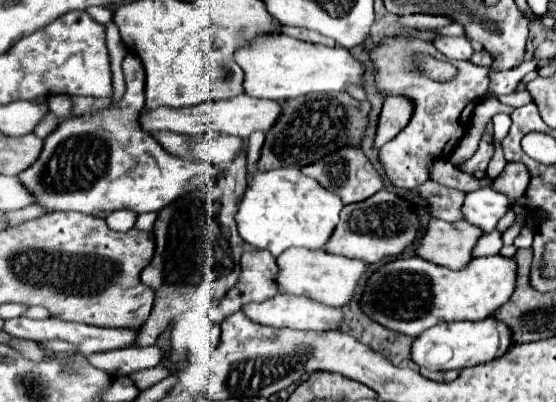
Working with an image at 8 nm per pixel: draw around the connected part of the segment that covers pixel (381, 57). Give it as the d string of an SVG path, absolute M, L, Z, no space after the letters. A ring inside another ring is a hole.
M391 38L385 44L381 44L379 48L375 48L371 52L371 58L373 58L375 66L377 66L377 90L383 92L385 96L403 94L403 96L407 96L407 98L411 98L415 102L415 114L413 114L411 122L405 126L405 130L397 138L389 140L379 150L379 158L383 162L383 166L385 166L385 176L391 180L391 184L395 184L397 188L411 190L411 188L417 188L417 186L421 186L423 182L429 180L429 166L433 162L449 158L449 154L455 150L455 146L459 144L459 140L465 136L475 106L479 102L483 102L483 100L487 100L487 98L493 96L489 92L489 68L481 68L481 66L475 66L471 62L449 60L443 54L439 54L433 44L425 44L423 40L409 42L409 40L401 40L401 38ZM411 54L429 54L429 56L435 56L437 60L447 60L447 62L455 64L457 76L453 80L447 80L447 82L435 82L429 76L421 74L417 68L413 68L413 60L409 58Z

